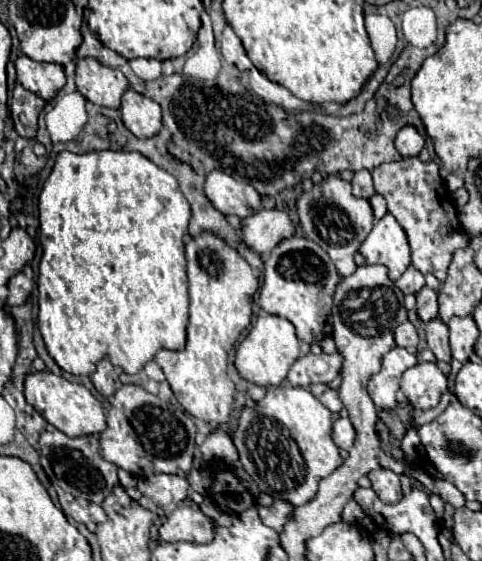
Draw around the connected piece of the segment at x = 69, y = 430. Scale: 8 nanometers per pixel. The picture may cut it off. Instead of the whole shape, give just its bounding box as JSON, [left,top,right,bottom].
[25,370,105,436]

